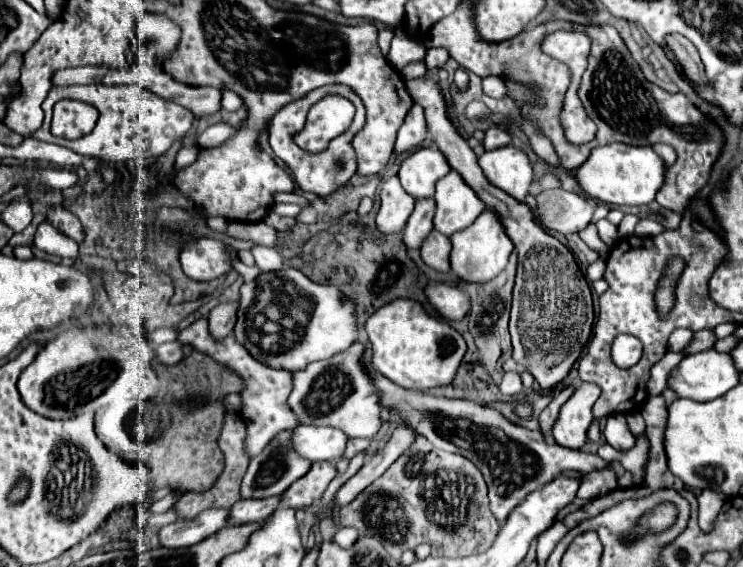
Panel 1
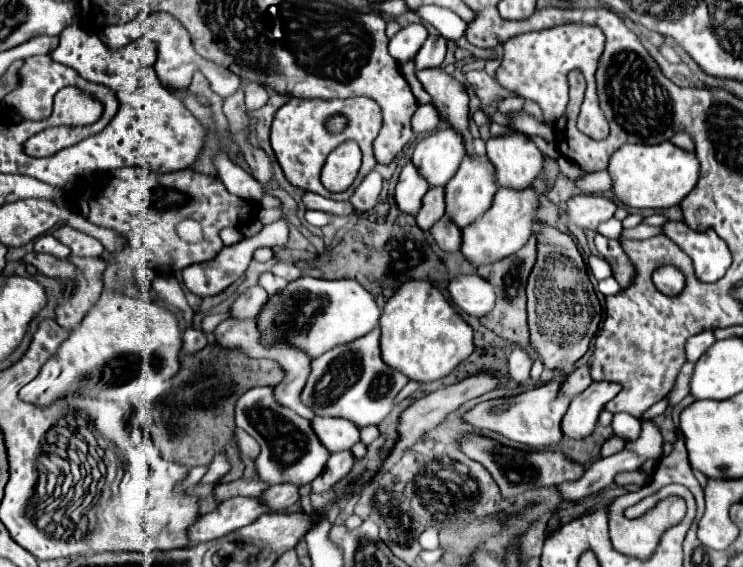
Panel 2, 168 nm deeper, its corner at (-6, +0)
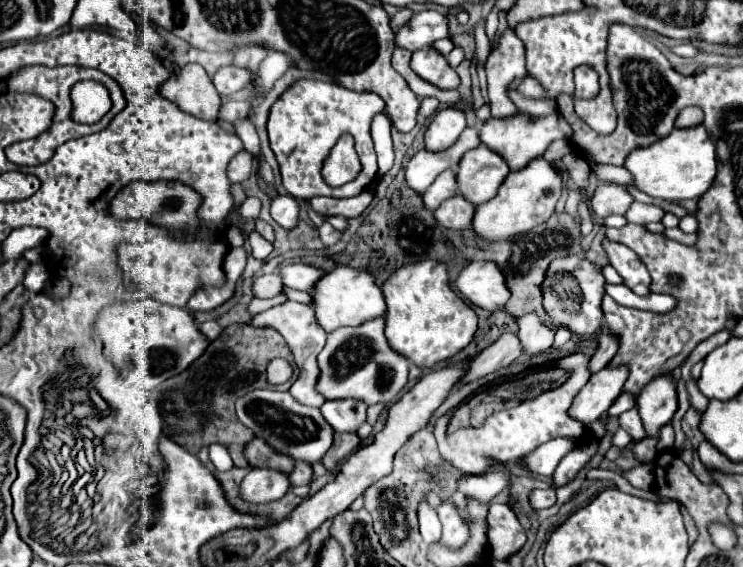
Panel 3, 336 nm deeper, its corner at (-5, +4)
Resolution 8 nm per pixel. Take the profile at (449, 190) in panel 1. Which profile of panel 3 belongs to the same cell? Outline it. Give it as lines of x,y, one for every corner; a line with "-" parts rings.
481,143
475,151
463,155
457,165
459,193
465,199
471,199
471,203
481,205
497,195
505,175
509,175
507,161

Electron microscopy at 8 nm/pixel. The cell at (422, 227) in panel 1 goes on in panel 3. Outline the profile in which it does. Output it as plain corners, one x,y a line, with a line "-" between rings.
447,169
443,171
431,185
429,189
423,193
423,203
427,205
427,209
435,211
445,199
453,197
457,193
457,181
455,181
455,171

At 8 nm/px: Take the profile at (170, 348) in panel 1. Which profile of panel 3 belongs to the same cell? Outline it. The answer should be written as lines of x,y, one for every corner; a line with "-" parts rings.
205,321
205,323
201,323
199,325
199,329
205,333
205,337
209,339
209,341
213,341
215,337
219,337
221,335
221,327
219,327
219,323
217,321

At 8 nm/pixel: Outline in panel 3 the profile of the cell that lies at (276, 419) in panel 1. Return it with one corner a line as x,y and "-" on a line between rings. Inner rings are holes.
285,286
283,289
287,298
292,301
287,301
287,303
283,303
283,305
277,305
277,307
273,307
273,309
269,309
269,311
257,313
251,323
255,323
257,327
265,327
265,325
275,327
275,329
285,337
287,345
291,347
291,351
293,351
293,355
295,355
295,363
297,363
297,367
299,367
299,371
301,371
299,377
297,377
297,381
291,385
291,391
289,391
289,393
291,393
299,403
303,403
303,405
321,407
327,399
325,399
321,393
317,393
317,389
315,389
317,379
319,379
317,355
319,355
319,351
325,347
327,333
325,333
323,327
317,323
315,311
309,307
309,305
313,305
311,293
293,291
293,289
287,289
-
297,301
299,301
299,303
297,303
-
301,303
307,303
307,305
301,305

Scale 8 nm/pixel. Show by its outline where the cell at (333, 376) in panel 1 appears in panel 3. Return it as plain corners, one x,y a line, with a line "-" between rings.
377,317
371,321
365,321
357,327
339,327
329,333
327,343
323,351
319,353
319,369
321,377
317,383
317,391
323,393
327,399
345,399
345,397
357,397
363,399
369,405
375,403
389,403
397,397
397,393
405,387
407,383
407,371
409,371
409,361
399,355
397,351
391,349
387,337
385,337
385,317

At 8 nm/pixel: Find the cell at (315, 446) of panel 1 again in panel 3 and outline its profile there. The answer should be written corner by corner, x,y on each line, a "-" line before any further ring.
359,399
325,401
321,413
335,431
357,431
367,419
367,403

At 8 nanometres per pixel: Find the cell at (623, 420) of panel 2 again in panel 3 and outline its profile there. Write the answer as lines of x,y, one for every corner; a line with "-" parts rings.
637,409
625,411
625,413
619,417
619,425
621,425
627,433
631,433
631,437
633,437
635,441
641,441
641,439
647,437
645,427
643,427
643,421
641,421

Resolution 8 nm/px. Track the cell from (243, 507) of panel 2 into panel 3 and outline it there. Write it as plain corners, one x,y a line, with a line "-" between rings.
255,467
241,483
241,497
251,503
275,501
275,499
281,499
289,491
289,487
291,487
291,481
287,473

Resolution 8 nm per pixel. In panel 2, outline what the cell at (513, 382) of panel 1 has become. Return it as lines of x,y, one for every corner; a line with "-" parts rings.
516,345
510,359
508,359
508,367
510,367
510,377
520,385
530,377
530,367
532,367
532,359

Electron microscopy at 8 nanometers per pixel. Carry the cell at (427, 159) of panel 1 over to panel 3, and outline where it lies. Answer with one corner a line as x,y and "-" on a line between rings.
441,107
425,131
425,149
443,151
451,147
467,127
461,107

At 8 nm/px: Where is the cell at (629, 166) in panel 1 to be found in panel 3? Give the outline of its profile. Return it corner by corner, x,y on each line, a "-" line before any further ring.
703,123
685,129
675,127
665,139
659,139
649,147
631,151
625,167
635,177
637,187
651,197
659,197
667,201
695,199
701,197
711,187
717,175
715,143
711,141

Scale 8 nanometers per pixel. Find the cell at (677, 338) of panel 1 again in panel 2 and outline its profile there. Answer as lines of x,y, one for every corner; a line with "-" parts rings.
710,330
703,331
688,339
685,344
687,361
696,363
698,359
706,352
716,341
714,334

